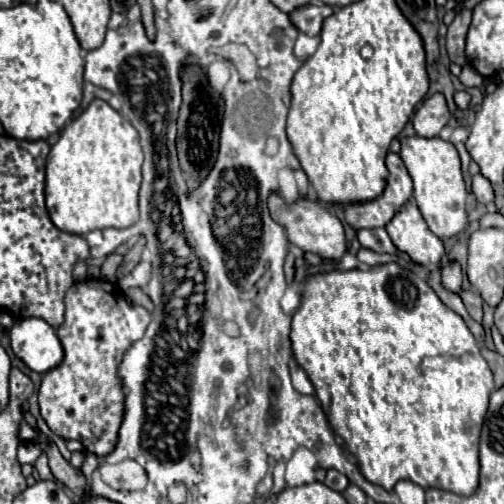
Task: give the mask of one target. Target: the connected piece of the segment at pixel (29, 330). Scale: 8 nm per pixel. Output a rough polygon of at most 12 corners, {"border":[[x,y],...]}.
{"border":[[41,318],[9,330],[11,350],[33,372],[57,368],[63,346]]}

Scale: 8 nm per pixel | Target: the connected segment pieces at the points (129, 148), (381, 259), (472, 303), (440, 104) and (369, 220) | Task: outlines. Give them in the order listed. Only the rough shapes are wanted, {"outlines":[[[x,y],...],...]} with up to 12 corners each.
{"outlines":[[[105,100],[47,156],[69,234],[139,220],[139,134]],[[361,248],[357,254],[361,266],[373,266],[396,262],[398,257],[377,254]],[[471,291],[459,293],[469,315],[483,319],[483,301]],[[443,94],[421,102],[413,116],[419,136],[435,138],[449,122]],[[389,152],[383,196],[345,206],[353,230],[385,228],[413,196],[399,154]]]}

